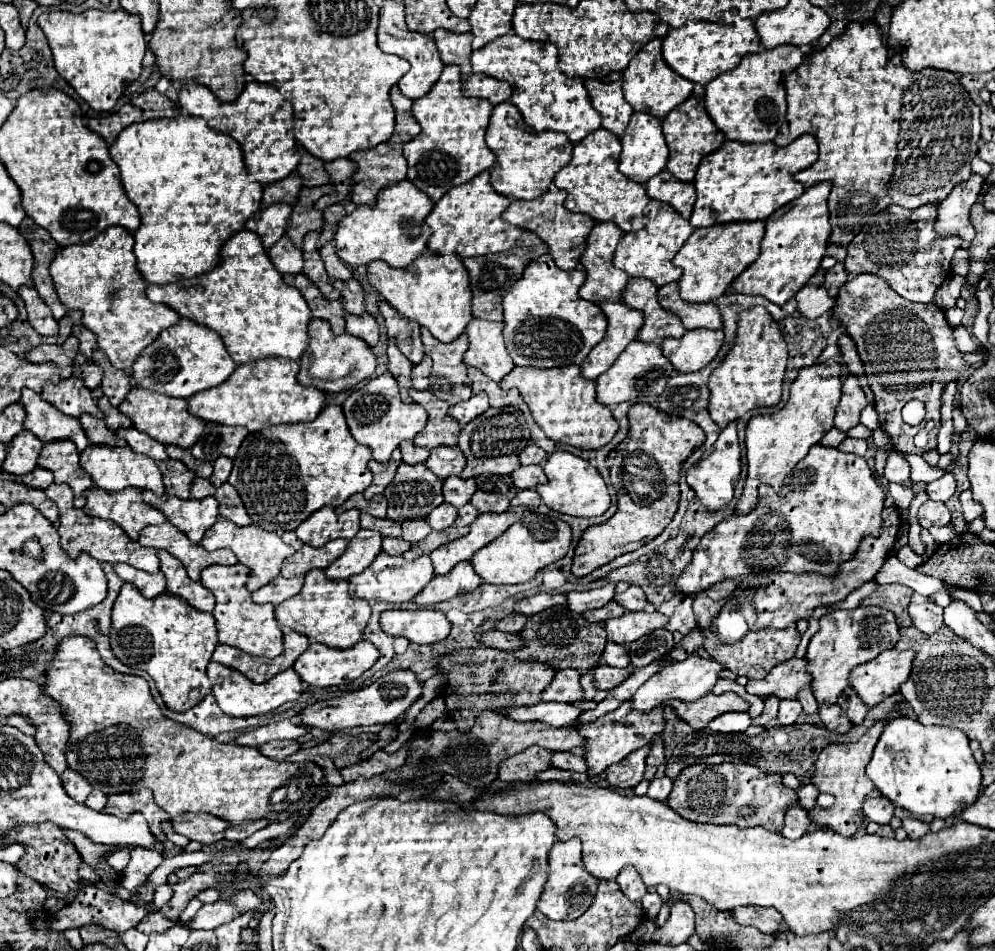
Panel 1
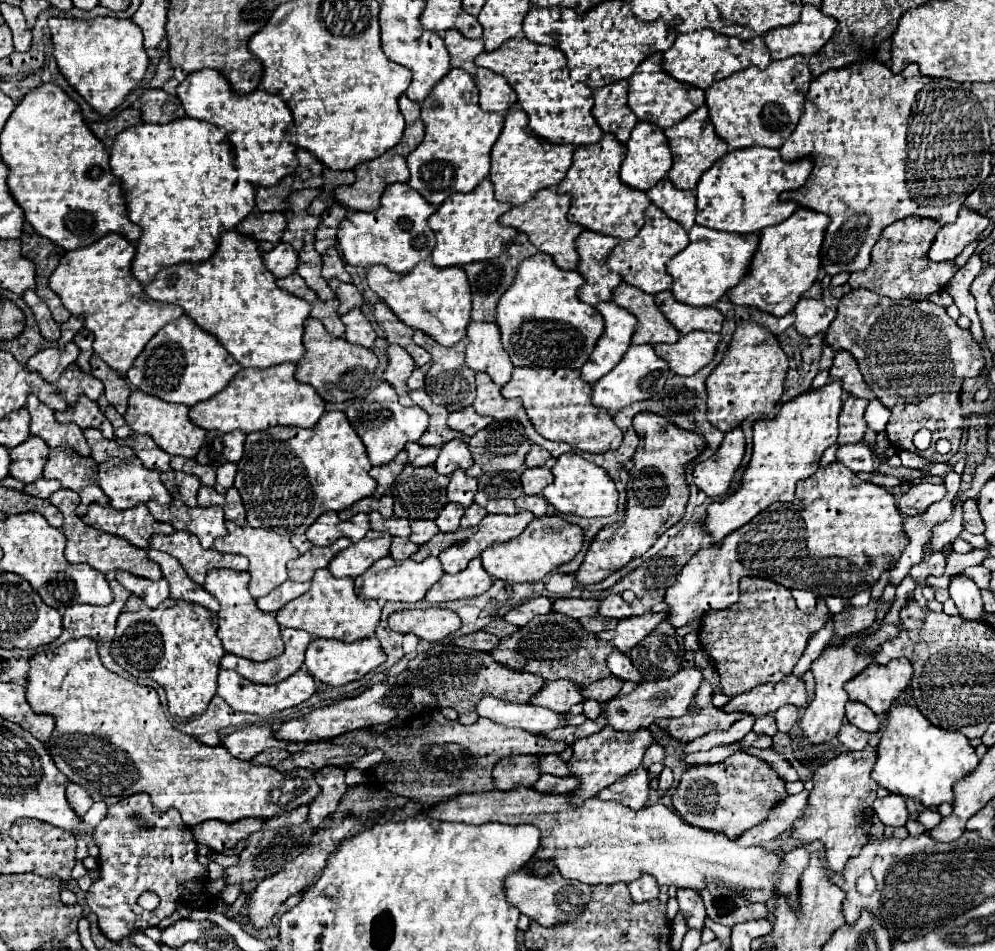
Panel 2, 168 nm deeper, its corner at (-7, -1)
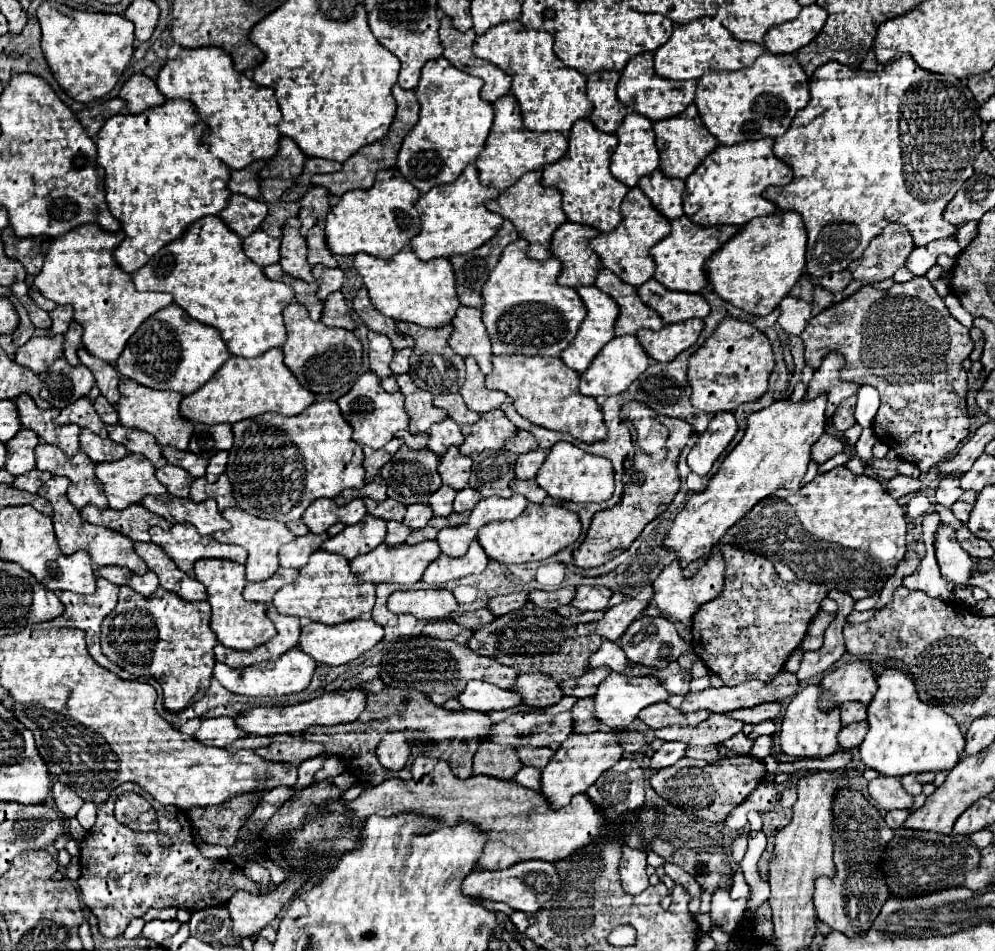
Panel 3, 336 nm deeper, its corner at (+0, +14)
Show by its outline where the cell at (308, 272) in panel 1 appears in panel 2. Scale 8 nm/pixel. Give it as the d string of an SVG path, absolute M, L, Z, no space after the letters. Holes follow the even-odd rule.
M306 236L304 248L300 250L300 266L296 272L320 296L320 300L336 298L336 294L330 290L328 282L322 278L322 256L314 250L314 236Z

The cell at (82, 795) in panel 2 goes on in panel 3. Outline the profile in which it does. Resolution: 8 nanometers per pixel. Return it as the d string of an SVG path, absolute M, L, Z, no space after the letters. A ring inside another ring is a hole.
M55 781L53 789L51 789L51 795L53 795L53 801L55 801L61 817L65 817L65 819L77 817L81 805L83 805L83 799L73 789L67 789L67 785L59 785Z

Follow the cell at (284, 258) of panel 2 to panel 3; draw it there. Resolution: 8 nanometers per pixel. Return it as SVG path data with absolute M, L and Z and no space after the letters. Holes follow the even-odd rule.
M257 229L251 237L243 239L245 255L259 267L267 267L279 261L279 239L269 237L265 231Z

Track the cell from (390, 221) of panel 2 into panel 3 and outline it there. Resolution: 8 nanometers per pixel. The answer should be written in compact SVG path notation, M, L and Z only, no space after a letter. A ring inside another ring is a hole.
M399 169L379 171L371 189L347 191L325 219L325 241L333 255L367 253L373 257L389 259L399 253L421 229L419 213L413 203L419 191L399 173Z

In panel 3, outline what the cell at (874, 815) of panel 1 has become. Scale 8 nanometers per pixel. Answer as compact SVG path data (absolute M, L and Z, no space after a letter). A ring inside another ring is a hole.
M879 775L877 779L869 781L869 795L873 803L883 811L913 807L913 795L909 795L901 787L901 779L895 779L895 777Z

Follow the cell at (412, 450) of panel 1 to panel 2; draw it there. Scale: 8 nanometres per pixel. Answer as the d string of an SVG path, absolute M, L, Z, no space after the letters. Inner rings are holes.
M410 442L410 444L406 444L406 452L410 456L410 464L430 466L430 464L436 462L440 448L424 448L424 446L416 444L416 442Z

